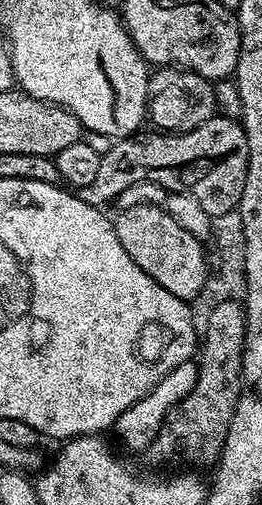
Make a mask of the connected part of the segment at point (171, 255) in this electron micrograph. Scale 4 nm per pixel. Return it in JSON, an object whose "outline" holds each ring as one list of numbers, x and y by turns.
{"outline":[[140,203,122,208,114,218,116,236,131,261,157,284,188,303,200,295,207,283,209,267,200,241,160,204]]}

